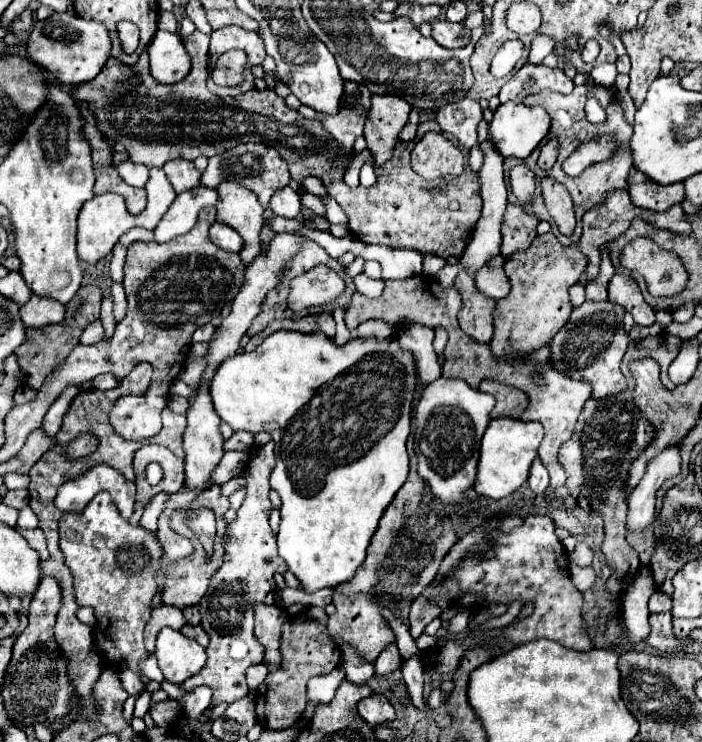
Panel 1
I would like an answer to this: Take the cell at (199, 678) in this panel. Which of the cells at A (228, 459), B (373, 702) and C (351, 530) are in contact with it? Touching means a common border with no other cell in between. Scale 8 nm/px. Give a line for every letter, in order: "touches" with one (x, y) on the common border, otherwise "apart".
A: touches (247, 462)
B: apart
C: touches (274, 465)

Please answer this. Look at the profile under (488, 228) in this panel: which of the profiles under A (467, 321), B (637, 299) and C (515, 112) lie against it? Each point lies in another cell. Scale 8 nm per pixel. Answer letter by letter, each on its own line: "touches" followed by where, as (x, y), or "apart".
A: touches (462, 271)
B: apart
C: touches (494, 149)

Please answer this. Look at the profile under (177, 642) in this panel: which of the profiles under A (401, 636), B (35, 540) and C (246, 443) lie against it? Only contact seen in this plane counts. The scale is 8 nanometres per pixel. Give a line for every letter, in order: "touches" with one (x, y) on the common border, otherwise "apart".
A: apart
B: apart
C: apart

